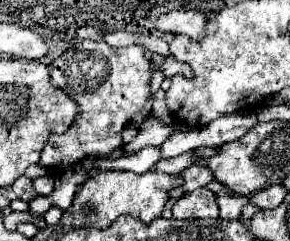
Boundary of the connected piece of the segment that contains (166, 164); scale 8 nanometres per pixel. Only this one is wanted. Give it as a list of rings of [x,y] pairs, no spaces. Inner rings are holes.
[[[186,153],[186,155],[180,155],[180,157],[172,157],[172,159],[160,159],[156,165],[154,165],[154,171],[158,173],[168,173],[168,175],[178,175],[180,171],[184,171],[186,167],[194,165],[198,161],[198,157],[194,153]]]

